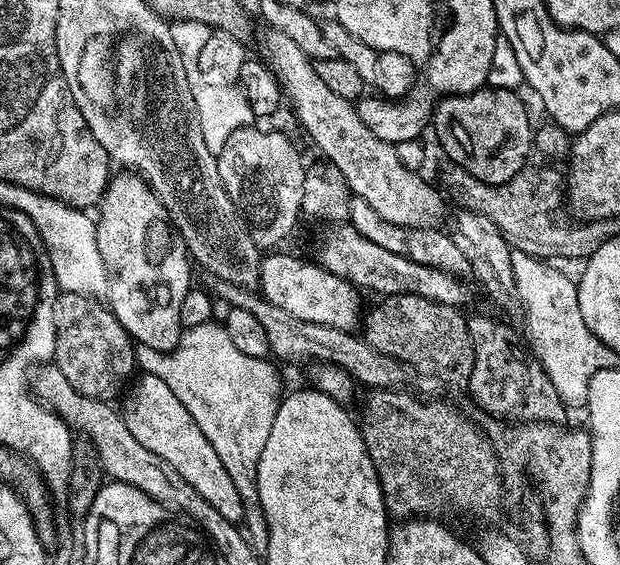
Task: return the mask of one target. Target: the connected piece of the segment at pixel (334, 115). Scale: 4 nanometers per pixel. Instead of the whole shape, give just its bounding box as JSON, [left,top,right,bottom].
[260,29,445,227]

